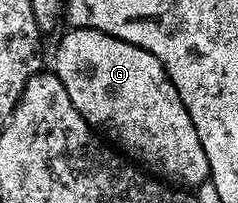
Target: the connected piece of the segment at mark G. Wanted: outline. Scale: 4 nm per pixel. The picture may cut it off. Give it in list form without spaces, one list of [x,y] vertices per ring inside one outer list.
[[[70,27],[65,31],[52,69],[64,83],[72,107],[90,128],[109,138],[123,154],[135,153],[151,174],[161,175],[178,187],[203,185],[210,176],[208,155],[204,155],[200,135],[196,135],[196,127],[192,127],[192,119],[160,59],[99,29]]]

